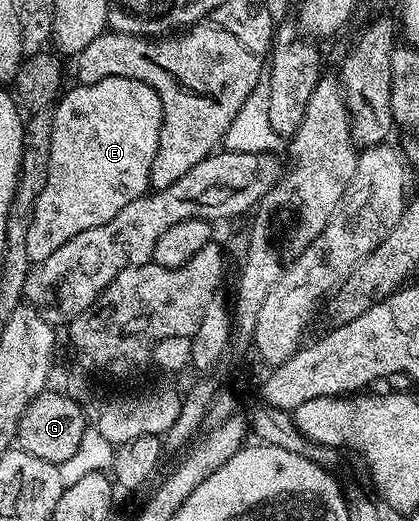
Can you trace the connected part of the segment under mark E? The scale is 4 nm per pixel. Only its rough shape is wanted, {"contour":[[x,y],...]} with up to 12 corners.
{"contour":[[78,84],[53,109],[28,258],[147,195],[158,92]]}

